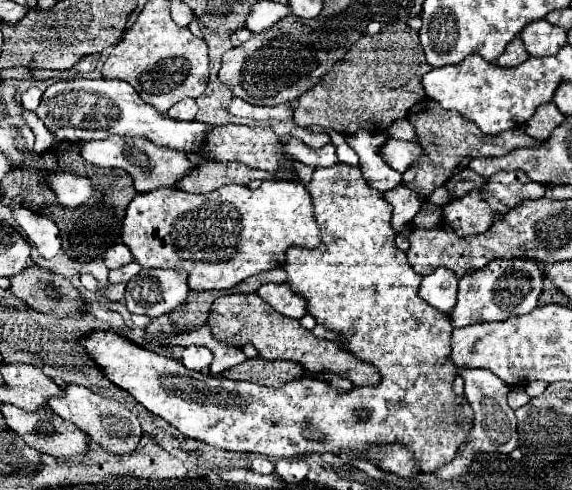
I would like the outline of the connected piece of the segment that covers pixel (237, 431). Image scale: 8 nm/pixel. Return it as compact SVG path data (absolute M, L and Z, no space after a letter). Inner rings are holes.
M335 164L331 168L315 168L307 190L313 198L321 244L311 250L301 246L291 246L287 250L287 284L293 292L309 302L307 310L311 316L315 316L317 324L323 324L345 338L341 348L379 368L381 384L337 392L325 380L303 376L295 382L287 382L281 388L267 388L253 382L237 382L213 374L205 376L197 370L185 368L175 358L167 358L141 348L111 330L91 330L79 338L79 344L87 350L93 364L115 386L129 392L149 412L167 420L187 438L223 450L257 452L269 458L293 458L309 452L353 454L363 458L371 444L401 442L413 450L421 464L421 472L431 474L435 468L453 460L473 422L473 410L469 402L463 396L455 396L451 388L455 380L455 366L449 360L453 332L449 316L419 298L419 284L423 276L411 268L405 252L395 246L395 230L391 228L393 208L389 202L385 202L383 192L367 186L367 182L361 178L359 166ZM359 408L371 410L367 420L357 418Z

